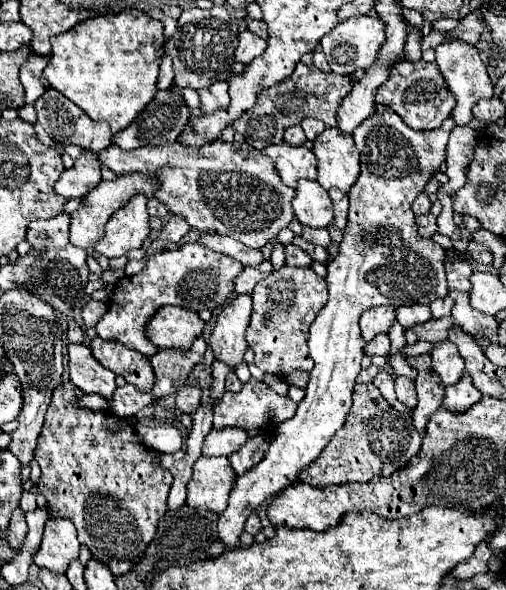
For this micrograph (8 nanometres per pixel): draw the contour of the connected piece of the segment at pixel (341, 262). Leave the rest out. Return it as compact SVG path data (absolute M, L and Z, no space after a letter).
M385 109L383 113L373 113L367 117L355 131L353 139L361 153L361 173L355 181L355 185L349 189L349 221L345 227L343 241L339 245L337 257L327 263L327 291L329 299L323 305L323 309L317 313L311 335L309 335L309 351L315 361L315 369L311 371L309 385L305 389L305 399L299 403L297 413L293 419L281 423L271 437L271 445L265 451L263 461L259 461L253 469L237 477L233 483L231 495L229 495L229 507L223 511L217 523L217 539L225 545L225 551L239 547L239 537L243 533L247 517L271 495L279 493L287 485L297 481L297 473L305 469L313 459L319 457L323 447L329 443L329 439L343 427L343 421L351 409L351 395L355 387L355 379L361 371L361 359L363 359L363 347L367 341L363 341L359 331L359 317L363 311L377 307L377 305L429 305L435 299L447 297L447 281L443 273L443 257L445 249L437 245L435 241L427 237L419 237L415 215L411 211L411 203L419 193L423 193L427 181L431 179L431 173L439 169L439 165L447 157L447 139L451 129L435 129L433 133L415 133L409 125L405 125L391 109Z

